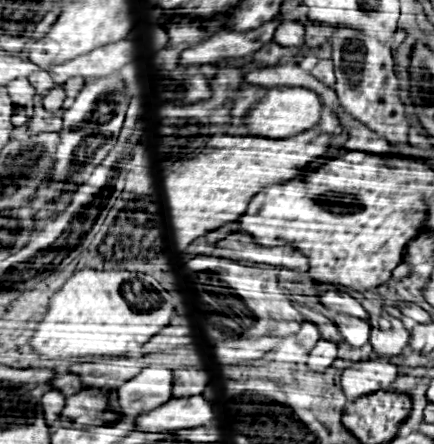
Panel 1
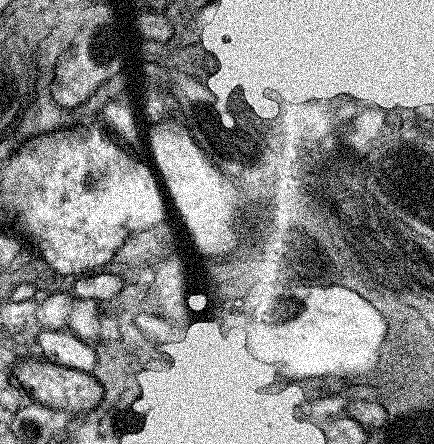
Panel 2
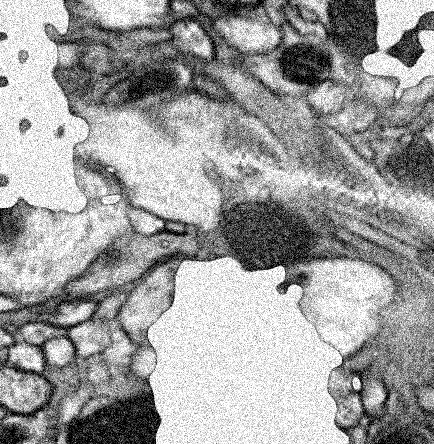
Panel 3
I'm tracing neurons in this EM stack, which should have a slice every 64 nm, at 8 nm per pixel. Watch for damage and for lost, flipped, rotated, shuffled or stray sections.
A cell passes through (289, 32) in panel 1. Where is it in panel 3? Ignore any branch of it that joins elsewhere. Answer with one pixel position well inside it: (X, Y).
(184, 9)

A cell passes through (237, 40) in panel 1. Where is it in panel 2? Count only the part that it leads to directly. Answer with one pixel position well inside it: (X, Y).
(148, 26)

